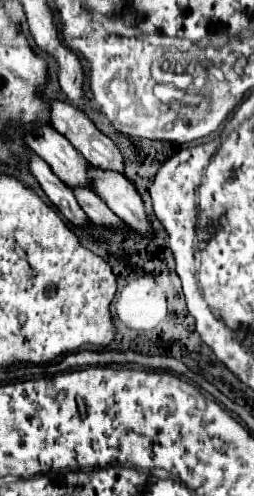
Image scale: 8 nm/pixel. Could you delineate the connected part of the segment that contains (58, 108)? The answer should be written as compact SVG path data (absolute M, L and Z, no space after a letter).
M54 101L50 103L50 125L58 133L62 133L90 165L122 171L124 157L120 149L112 139L108 139L94 127L94 123L86 117L84 111L76 109L70 103Z

